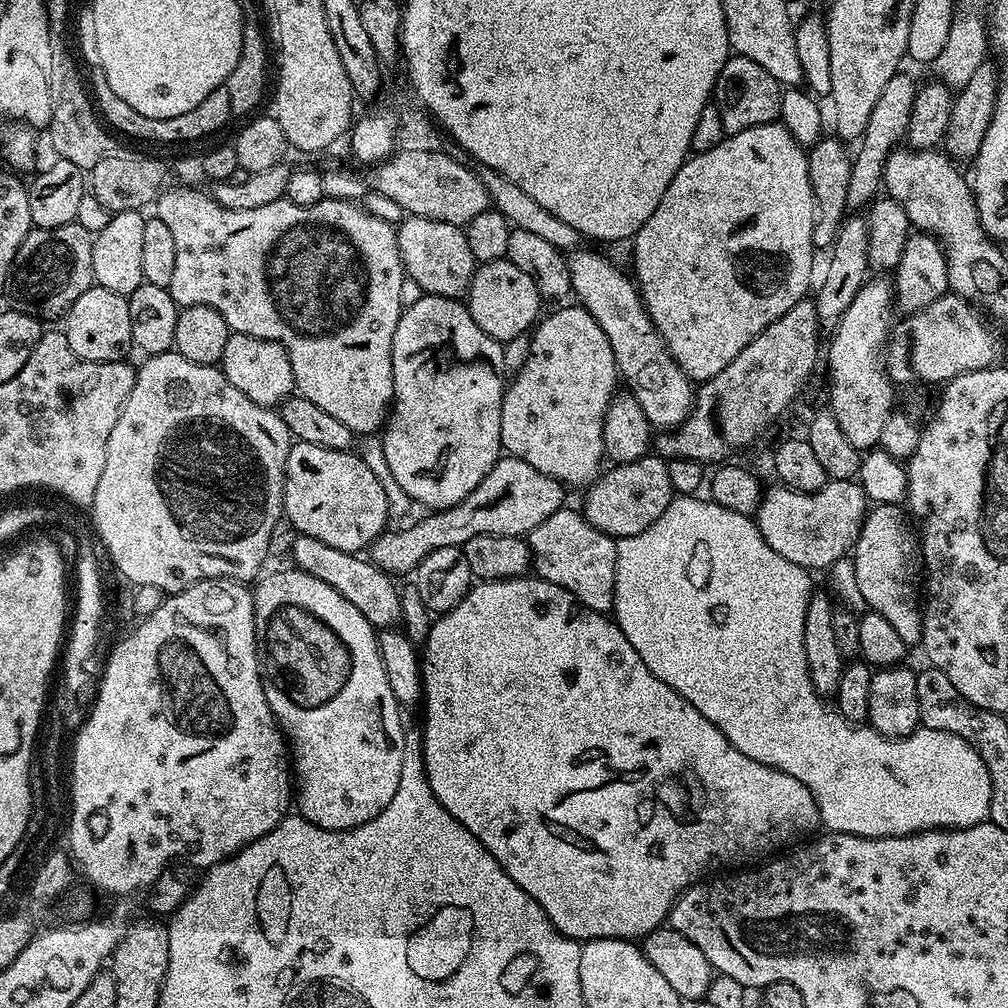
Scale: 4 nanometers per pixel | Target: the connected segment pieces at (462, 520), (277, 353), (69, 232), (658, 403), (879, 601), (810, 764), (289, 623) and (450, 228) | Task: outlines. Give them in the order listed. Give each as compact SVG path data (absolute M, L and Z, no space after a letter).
M501 455L490 474L478 482L466 499L454 507L433 511L428 518L408 528L387 529L369 547L369 559L391 575L409 575L428 553L444 546L463 547L471 538L478 536L525 537L535 526L542 526L550 514L565 507L564 492L565 485L542 474L542 470L534 470L530 462L522 462L517 456Z
M229 335L226 350L222 350L222 358L218 365L229 382L250 402L258 402L258 406L275 409L293 395L296 379L290 366L290 358L286 350L277 340L255 340L252 336Z
M75 222L53 228L33 227L26 234L12 268L8 271L6 295L12 299L11 307L17 312L30 314L41 322L52 320L55 316L63 317L68 307L86 289L93 287L93 239L93 233Z
M585 246L577 247L567 253L568 269L570 270L570 282L572 283L571 295L577 296L579 307L585 310L602 326L606 338L610 338L610 350L614 350L614 358L619 375L629 384L630 394L642 406L646 418L651 422L653 429L671 430L677 428L685 418L692 413L694 403L694 384L688 379L678 362L668 349L668 343L654 326L654 322L644 309L644 302L640 299L639 287L634 283L633 277L628 276L612 261L607 260L600 252L591 252Z
M876 504L864 518L851 559L865 605L882 614L882 618L894 626L904 644L919 645L924 634L924 618L918 600L916 604L918 536L909 513L900 504Z
M696 494L677 495L670 502L670 506L666 506L662 518L658 518L658 522L646 526L646 530L642 530L642 534L621 536L616 540L616 573L614 574L614 594L616 597L612 603L614 619L616 625L622 630L622 634L626 634L626 642L630 642L630 646L634 646L634 650L638 650L638 658L642 658L642 662L646 662L650 674L654 674L659 680L666 682L666 686L670 686L675 692L682 694L682 698L686 698L686 702L690 702L703 716L710 718L710 722L714 722L714 726L718 726L718 730L722 730L722 734L726 734L728 741L738 750L742 750L742 754L746 754L746 758L754 758L754 762L762 762L766 766L777 768L794 778L798 778L798 782L802 782L802 786L806 786L810 790L810 794L814 794L814 800L820 811L820 823L828 832L854 834L862 838L886 838L887 836L909 836L915 832L926 832L930 828L969 828L975 824L985 823L990 814L990 790L992 787L990 786L990 774L986 770L986 762L982 762L978 750L974 750L974 746L970 746L968 740L958 738L958 734L944 732L941 728L925 728L921 726L909 734L909 736L899 736L897 740L889 740L888 737L878 734L872 727L853 726L849 724L846 718L840 716L839 712L831 707L828 709L824 705L827 704L825 697L816 691L814 682L810 678L810 666L806 666L806 646L802 646L802 630L804 629L804 619L806 618L806 606L810 602L814 591L812 580L808 577L811 576L809 569L782 558L782 554L778 554L778 550L770 550L770 542L766 542L766 538L762 538L760 528L753 517L743 516L734 510L726 510L726 506L718 506L710 498L703 498L704 500L699 500L699 498L700 496Z
M288 566L285 572L272 572L266 576L255 585L252 593L256 615L256 651L260 657L260 680L264 683L266 702L270 702L270 710L275 714L280 731L284 733L290 745L290 760L294 765L294 788L298 793L298 804L300 800L299 815L322 830L345 832L357 828L370 822L375 816L382 814L386 806L390 806L390 798L394 798L394 790L398 790L406 747L406 731L404 732L404 724L400 721L402 709L394 698L394 685L386 682L386 670L382 666L380 648L376 644L377 629L373 628L366 618L362 618L362 614L358 614L358 610L350 606L350 602L346 602L346 598L342 598L338 590L334 590L334 586L326 586L322 578L314 578L309 572L302 572L295 566Z
M405 215L396 228L398 250L404 263L404 275L430 296L445 296L451 300L467 297L468 287L476 273L478 262L470 250L467 231L459 224L438 222L421 216Z

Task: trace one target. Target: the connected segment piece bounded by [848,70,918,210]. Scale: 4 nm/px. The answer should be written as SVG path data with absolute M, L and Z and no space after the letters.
M904 70L896 72L894 78L886 82L886 90L882 90L882 98L878 98L878 103L874 105L874 110L870 114L870 122L866 122L864 135L858 141L860 149L852 156L850 190L848 191L849 209L867 209L872 201L881 195L886 162L892 153L901 147L902 141L907 137L908 123L918 84L917 81L912 81L906 72Z

